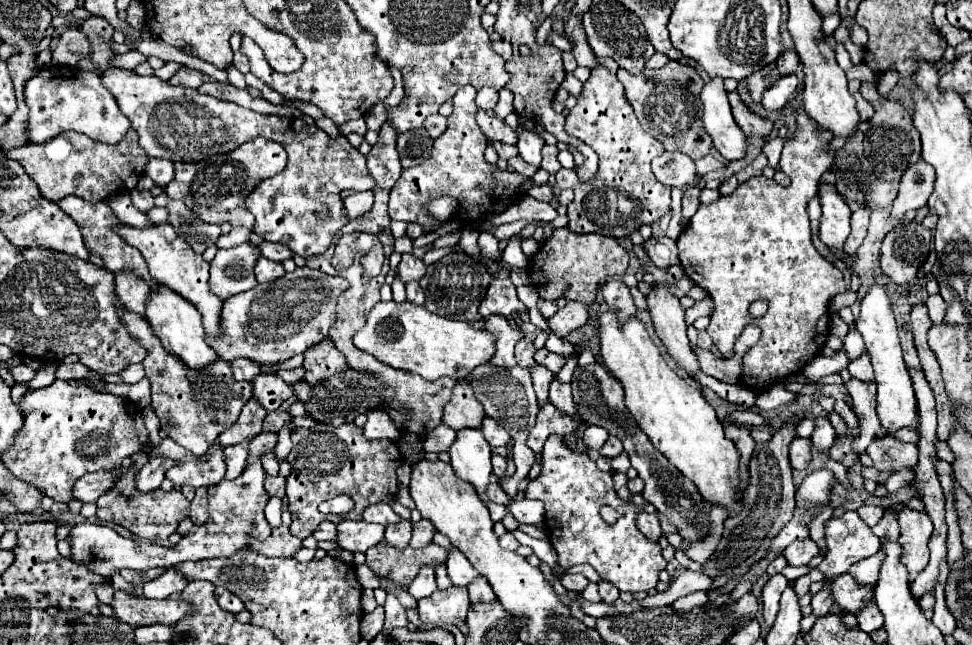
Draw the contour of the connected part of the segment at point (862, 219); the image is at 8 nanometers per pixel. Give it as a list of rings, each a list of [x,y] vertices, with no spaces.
[[[860,205],[852,213],[852,233],[850,233],[850,237],[846,239],[846,245],[844,245],[846,253],[854,253],[860,247],[862,239],[866,237],[870,215],[872,215],[872,207],[870,205]]]

